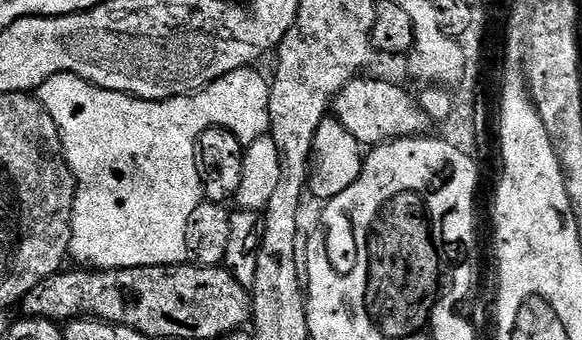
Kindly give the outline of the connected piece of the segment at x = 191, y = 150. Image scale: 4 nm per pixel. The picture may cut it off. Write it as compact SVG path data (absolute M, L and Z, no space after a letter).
M246 68L236 70L219 80L215 80L209 86L205 86L196 94L184 94L178 98L168 98L162 102L152 102L146 98L134 98L132 94L120 94L114 90L103 90L100 86L83 80L74 74L56 74L47 79L42 86L38 86L35 94L40 98L41 103L51 112L51 120L55 120L55 128L59 128L59 136L63 144L65 163L69 165L69 170L73 174L75 183L75 197L73 199L73 218L69 221L71 236L69 237L68 257L73 258L74 263L85 268L95 270L122 270L123 268L139 268L140 266L180 266L186 261L184 221L177 222L177 174L181 174L185 169L192 167L195 163L195 152L197 151L197 137L208 130L211 126L220 126L222 130L229 130L243 144L248 144L266 137L269 134L269 88L271 82L268 77L257 71L257 68Z

